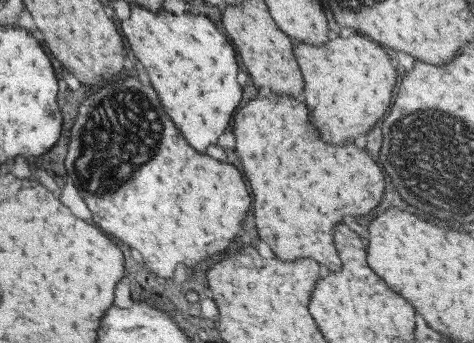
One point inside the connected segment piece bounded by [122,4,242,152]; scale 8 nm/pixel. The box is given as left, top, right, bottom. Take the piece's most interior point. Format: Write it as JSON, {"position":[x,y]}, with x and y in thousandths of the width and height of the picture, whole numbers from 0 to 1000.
{"position":[407,198]}

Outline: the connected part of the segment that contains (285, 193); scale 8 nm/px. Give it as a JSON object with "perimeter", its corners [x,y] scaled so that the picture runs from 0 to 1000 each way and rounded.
{"perimeter":[[[612,280],[536,286],[502,321],[502,332],[494,338],[494,362],[498,367],[489,379],[498,391],[498,443],[506,455],[523,525],[536,525],[527,536],[527,554],[536,577],[536,641],[544,688],[561,700],[578,741],[599,764],[620,764],[624,752],[654,746],[658,758],[692,781],[690,793],[675,799],[679,810],[690,808],[694,787],[713,793],[722,770],[705,723],[700,671],[713,647],[738,630],[738,618],[755,618],[751,630],[772,630],[772,618],[781,624],[806,589],[810,507],[797,478],[781,461],[772,437],[759,437],[747,420],[688,426],[650,350],[646,303]]]}

